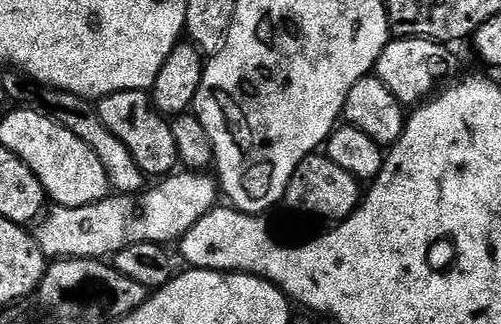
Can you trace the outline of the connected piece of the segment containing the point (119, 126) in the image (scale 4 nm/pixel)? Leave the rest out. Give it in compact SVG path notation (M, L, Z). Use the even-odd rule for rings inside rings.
M144 90L117 91L108 97L98 98L97 112L101 123L105 123L105 127L109 127L109 131L125 145L144 175L162 179L176 172L179 156L177 145L173 143L171 121L152 105L150 96Z

